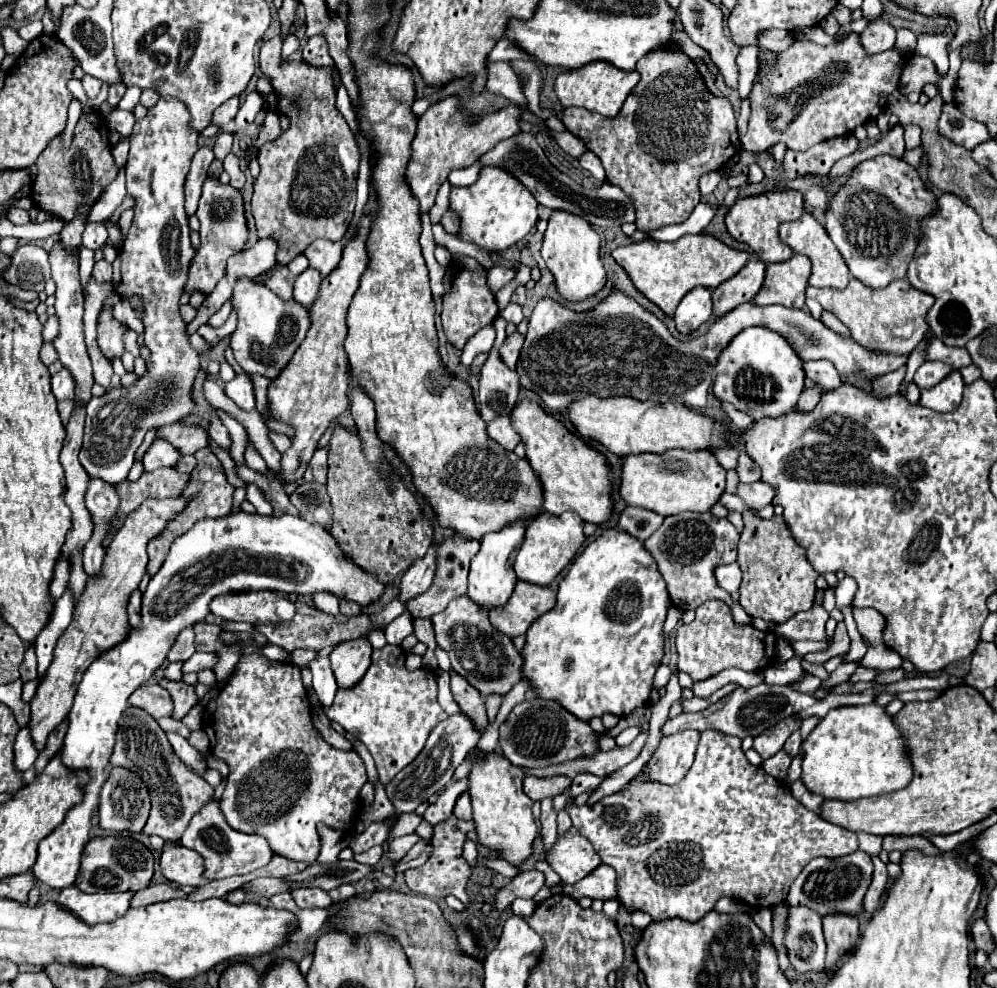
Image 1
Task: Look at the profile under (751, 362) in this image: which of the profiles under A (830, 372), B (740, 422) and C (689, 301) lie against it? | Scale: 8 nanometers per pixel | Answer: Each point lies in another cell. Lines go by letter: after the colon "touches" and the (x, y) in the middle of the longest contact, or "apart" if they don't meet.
A: touches (803, 370)
B: touches (739, 409)
C: apart

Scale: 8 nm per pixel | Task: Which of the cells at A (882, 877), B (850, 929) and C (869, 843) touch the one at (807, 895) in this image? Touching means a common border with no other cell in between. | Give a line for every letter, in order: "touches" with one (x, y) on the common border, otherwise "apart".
A: touches (870, 883)
B: touches (841, 912)
C: touches (865, 852)

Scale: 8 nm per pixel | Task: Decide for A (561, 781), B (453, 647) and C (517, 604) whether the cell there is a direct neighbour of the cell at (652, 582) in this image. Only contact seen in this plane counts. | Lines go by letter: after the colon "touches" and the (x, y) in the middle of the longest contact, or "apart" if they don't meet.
A: apart
B: touches (522, 664)
C: touches (543, 614)

